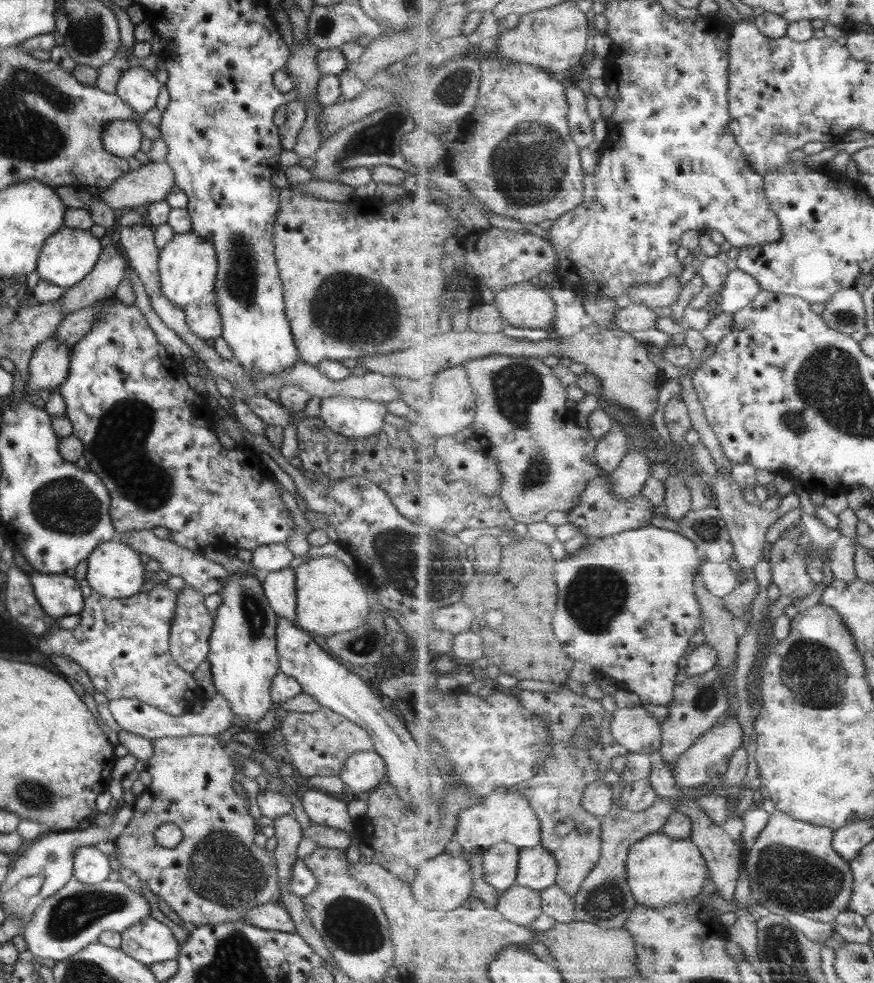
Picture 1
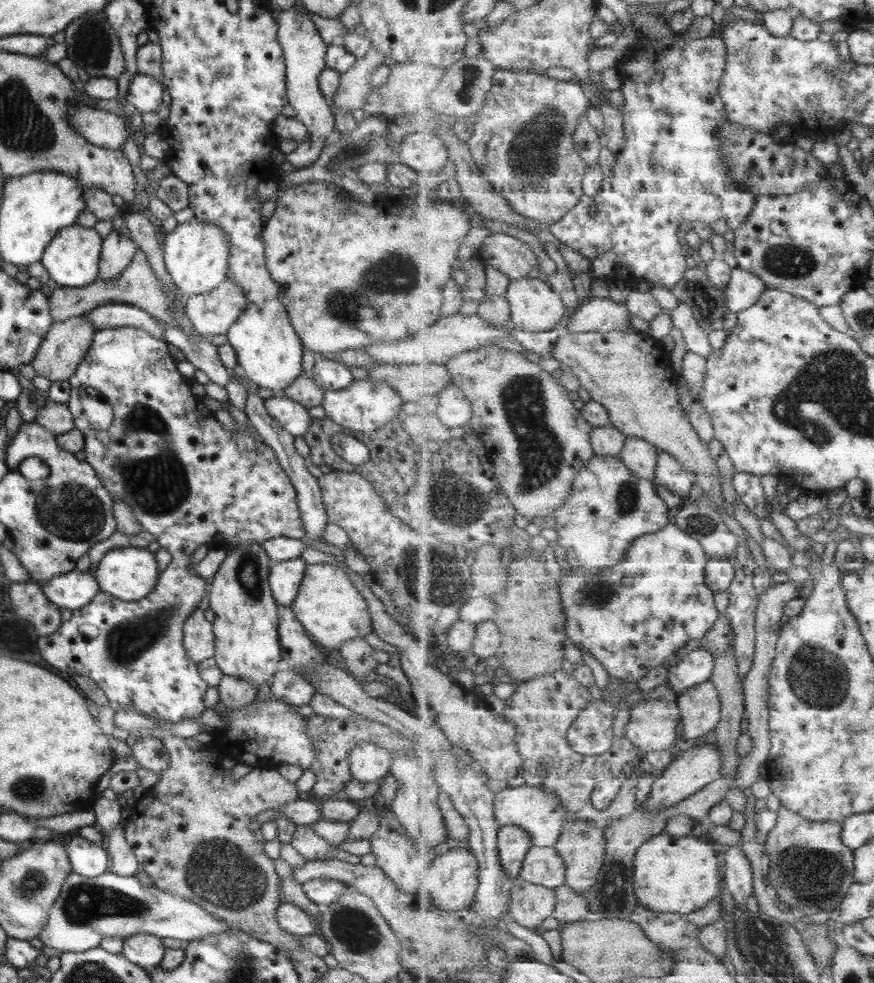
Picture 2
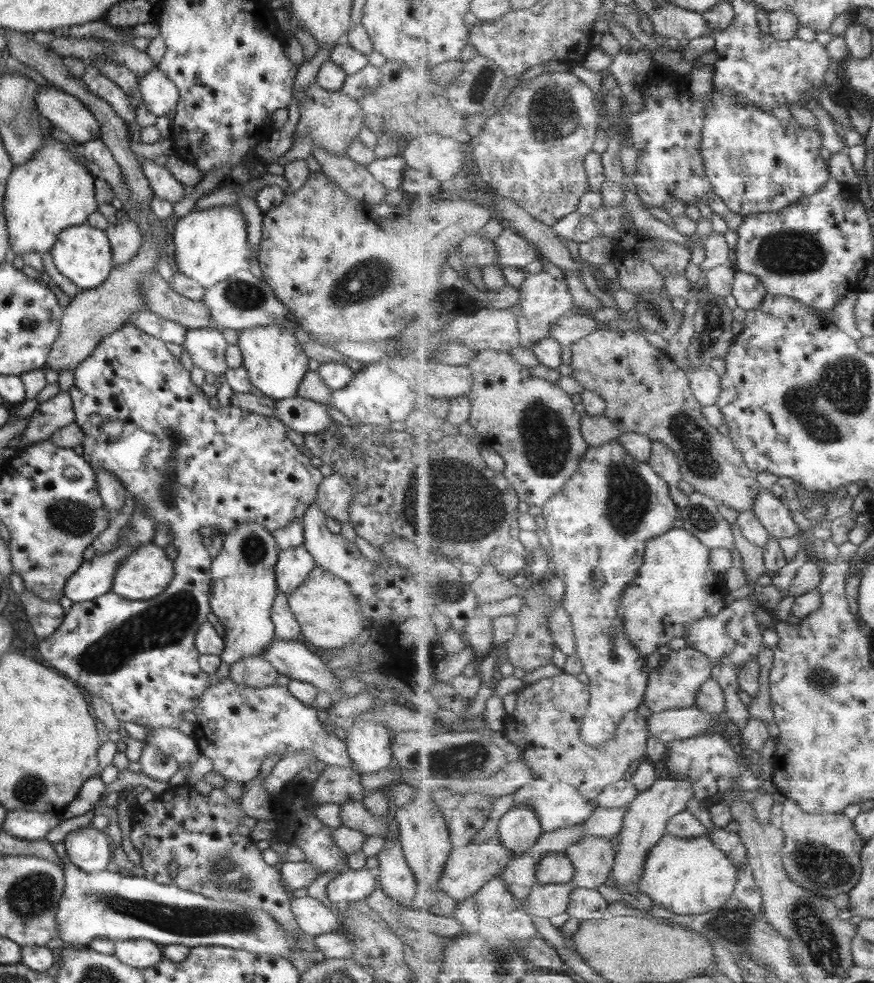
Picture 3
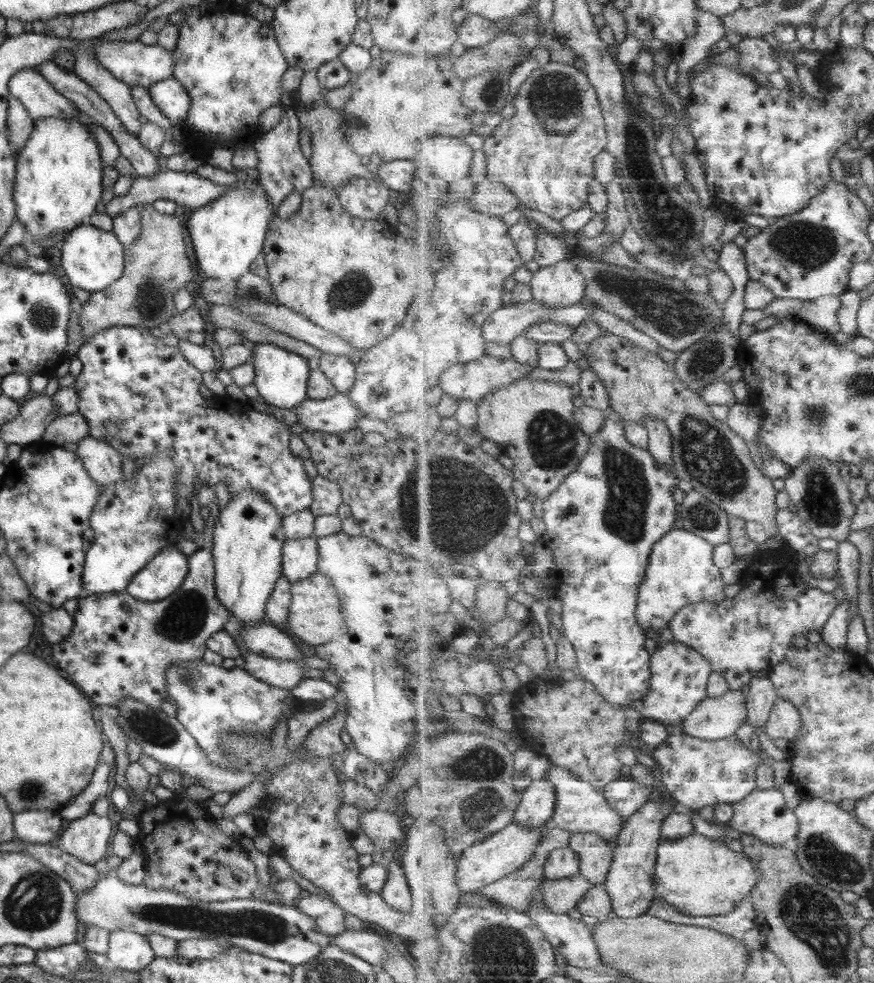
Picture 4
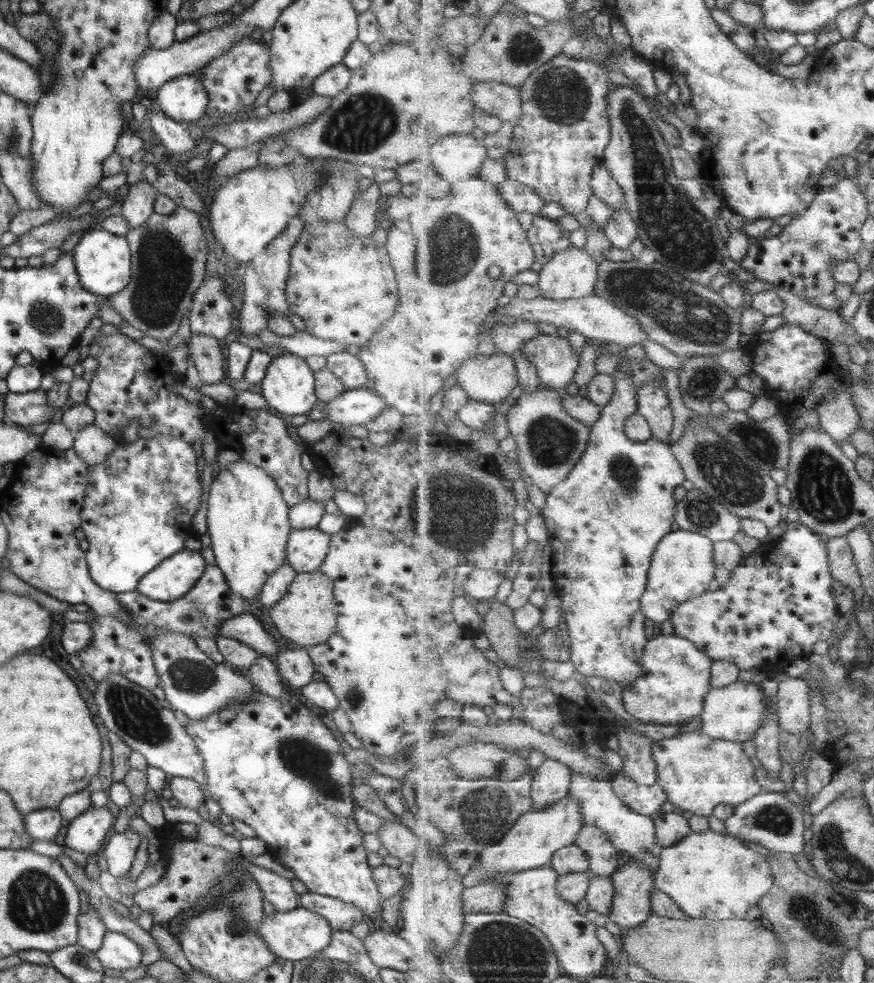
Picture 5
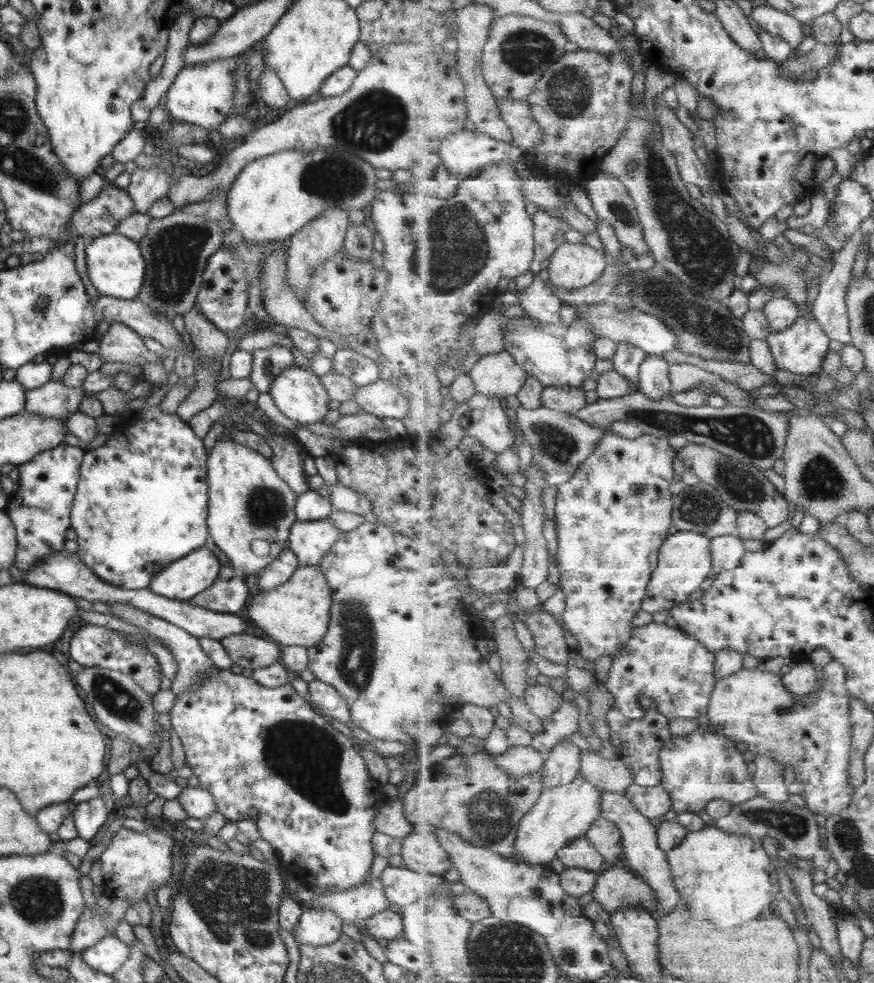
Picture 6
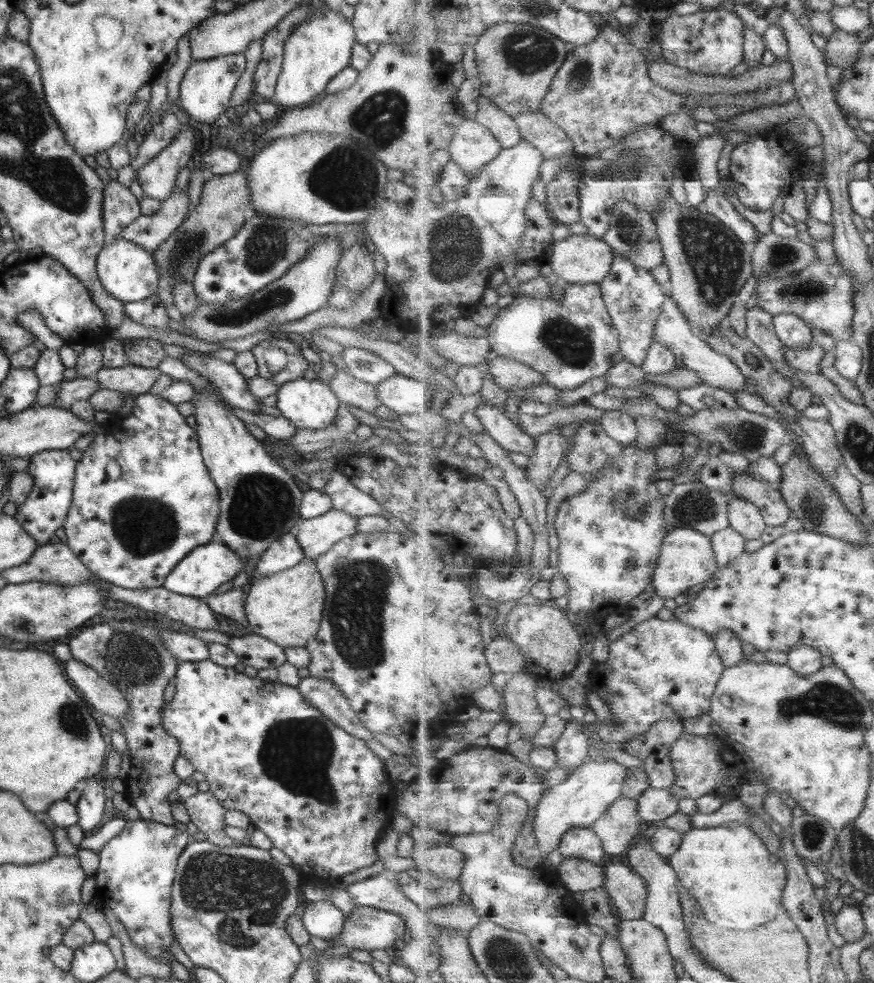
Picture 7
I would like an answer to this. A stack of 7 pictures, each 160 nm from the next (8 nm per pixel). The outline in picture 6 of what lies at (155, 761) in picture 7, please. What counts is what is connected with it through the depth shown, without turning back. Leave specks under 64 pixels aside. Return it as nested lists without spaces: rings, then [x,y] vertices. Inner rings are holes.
[[[87,623],[70,637],[68,652],[69,658],[83,667],[96,666],[116,670],[130,676],[143,692],[149,694],[149,698],[153,698],[152,695],[161,686],[158,665],[154,656],[145,651],[143,647],[135,645],[133,639],[123,637],[123,634],[113,630]]]

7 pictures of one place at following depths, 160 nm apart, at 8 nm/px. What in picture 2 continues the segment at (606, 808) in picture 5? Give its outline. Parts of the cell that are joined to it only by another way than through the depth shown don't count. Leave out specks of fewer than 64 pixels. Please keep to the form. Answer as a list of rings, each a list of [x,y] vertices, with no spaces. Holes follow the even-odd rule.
[[[520,785],[514,788],[505,788],[496,792],[496,814],[501,826],[524,827],[532,834],[533,844],[542,847],[554,847],[560,841],[566,825],[565,817],[568,812],[562,806],[561,799],[554,794],[540,788],[540,786]]]

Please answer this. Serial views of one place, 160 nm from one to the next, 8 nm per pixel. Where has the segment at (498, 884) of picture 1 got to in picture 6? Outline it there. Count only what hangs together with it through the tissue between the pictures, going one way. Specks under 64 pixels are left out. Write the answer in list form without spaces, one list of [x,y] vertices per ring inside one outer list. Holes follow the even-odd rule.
[[[564,739],[553,747],[541,774],[543,786],[553,788],[573,782],[582,767],[582,750],[570,740]]]

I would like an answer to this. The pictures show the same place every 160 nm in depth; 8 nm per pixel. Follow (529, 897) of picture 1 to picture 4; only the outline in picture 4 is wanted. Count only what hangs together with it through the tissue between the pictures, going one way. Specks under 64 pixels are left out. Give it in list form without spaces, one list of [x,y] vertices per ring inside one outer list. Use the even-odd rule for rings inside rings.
[[[580,872],[567,878],[551,880],[542,884],[545,904],[557,914],[567,914],[578,908],[579,901],[595,885]]]

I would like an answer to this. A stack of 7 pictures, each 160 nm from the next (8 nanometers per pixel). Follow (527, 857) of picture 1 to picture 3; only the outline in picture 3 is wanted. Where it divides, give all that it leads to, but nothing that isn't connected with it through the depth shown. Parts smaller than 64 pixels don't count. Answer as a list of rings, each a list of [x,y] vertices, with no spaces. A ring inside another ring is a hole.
[[[566,851],[548,852],[537,863],[536,875],[541,884],[567,884],[576,876],[576,867]]]

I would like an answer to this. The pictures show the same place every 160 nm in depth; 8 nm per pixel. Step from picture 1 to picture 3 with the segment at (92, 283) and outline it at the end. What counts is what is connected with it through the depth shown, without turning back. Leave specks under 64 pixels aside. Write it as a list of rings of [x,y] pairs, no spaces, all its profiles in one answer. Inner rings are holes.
[[[127,214],[118,222],[109,223],[103,231],[109,241],[112,267],[129,262],[140,249],[141,237],[137,223],[132,222]]]

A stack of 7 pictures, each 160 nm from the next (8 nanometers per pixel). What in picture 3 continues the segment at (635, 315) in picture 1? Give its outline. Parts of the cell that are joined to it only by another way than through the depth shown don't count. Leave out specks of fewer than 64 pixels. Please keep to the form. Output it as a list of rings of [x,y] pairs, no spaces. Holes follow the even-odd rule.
[[[570,313],[561,317],[551,327],[550,336],[562,346],[571,346],[576,340],[591,334],[600,328],[600,322],[592,316]]]

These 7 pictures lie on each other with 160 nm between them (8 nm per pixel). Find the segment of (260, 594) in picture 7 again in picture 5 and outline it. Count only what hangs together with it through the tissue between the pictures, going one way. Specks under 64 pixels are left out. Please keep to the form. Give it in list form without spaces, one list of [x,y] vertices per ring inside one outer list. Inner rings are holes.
[[[319,570],[296,574],[285,596],[267,610],[277,632],[303,648],[323,644],[333,634],[336,622],[332,589],[333,582]]]

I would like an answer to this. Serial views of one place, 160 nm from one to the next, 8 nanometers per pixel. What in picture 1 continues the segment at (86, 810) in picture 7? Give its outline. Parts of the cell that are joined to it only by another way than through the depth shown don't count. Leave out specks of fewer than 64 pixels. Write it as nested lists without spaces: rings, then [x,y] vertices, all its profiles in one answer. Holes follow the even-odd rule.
[[[92,846],[78,848],[72,864],[72,877],[81,884],[101,884],[107,880],[109,864],[107,855]]]

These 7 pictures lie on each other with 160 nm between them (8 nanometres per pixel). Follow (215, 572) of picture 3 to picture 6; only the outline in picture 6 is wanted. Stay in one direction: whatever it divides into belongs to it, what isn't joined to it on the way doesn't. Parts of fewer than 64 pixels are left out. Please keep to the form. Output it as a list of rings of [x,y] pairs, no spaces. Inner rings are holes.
[[[219,436],[206,458],[207,512],[206,527],[215,546],[223,552],[229,564],[243,579],[253,580],[265,566],[277,559],[287,546],[290,526],[296,521],[294,502],[296,494],[279,478],[267,458],[249,447],[235,443],[232,437],[225,441]],[[253,540],[265,540],[269,552],[257,556],[251,550]]]

